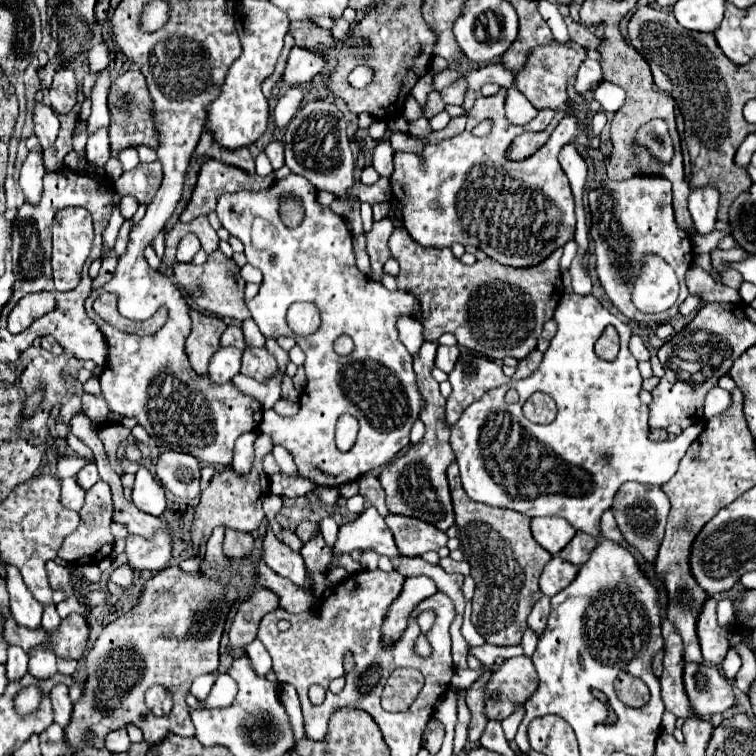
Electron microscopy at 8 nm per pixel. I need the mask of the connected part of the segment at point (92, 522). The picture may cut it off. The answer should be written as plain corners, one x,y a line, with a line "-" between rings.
99,480
85,496
85,506
79,512
81,522
75,528
75,532
71,532
61,548
59,548
59,558
63,558
69,564
77,564
77,562
85,562
85,558
89,558
89,562
101,562
103,558
107,558
113,550
115,538
111,534
111,522
113,522
113,502
111,502
111,490
109,484
105,484
103,480

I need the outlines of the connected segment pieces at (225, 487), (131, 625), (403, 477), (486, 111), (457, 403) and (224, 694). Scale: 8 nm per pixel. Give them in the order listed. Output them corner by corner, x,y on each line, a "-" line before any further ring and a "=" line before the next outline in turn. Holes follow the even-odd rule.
259,434
255,440
255,466
247,476
239,476
235,470
227,470
227,468
219,468
215,472
209,486
201,492
199,506
195,508
195,514
193,514
193,524
191,524
193,548
201,548
203,540
207,540
211,536
215,526
227,526
227,528
241,530
241,532
253,532
259,528
261,520
265,518
263,508
261,508
261,498
263,498
263,494
269,492
269,478
263,474
261,458
267,452
271,452
271,448
273,448
271,438
=
177,566
163,568
157,576
145,582
143,592
139,596
137,606
115,622
107,624
95,646
87,654
87,682
83,698
73,706
71,722
67,724
65,744
71,752
79,752
83,748
105,748
105,736
111,730
125,728
127,724
135,724
143,730
143,736
149,744
157,744
171,730
179,736
195,736
193,722
187,712
185,696
197,676
211,674
219,666
219,640
223,634
227,612
237,600
237,592
229,584
221,584
209,580
203,574
187,574
-
151,686
165,686
173,696
173,710
167,716
155,716
145,704
145,692
=
423,342
419,356
413,360
413,368
417,374
417,388
423,398
423,408
419,418
425,424
425,436
419,444
411,444
411,448
395,458
391,464
383,468
379,474
381,486
387,494
387,508
393,514
405,514
405,516
415,516
421,518
439,530
447,532
455,524
455,514
451,506
451,494
449,494
449,484
447,484
447,466
455,460
453,450
449,446
449,436
451,436
451,426
445,422
445,398
439,392
439,384
431,376
431,366
435,362
435,352
437,352
437,342
=
501,88
495,96
483,98
479,96
469,110
467,116
467,128
459,136
447,138
437,144
425,144
423,148
423,158
425,164
421,164
417,154
411,152
395,152
393,154
393,174
389,176
391,192
395,202
401,204
401,216
403,216
403,226
411,234
413,240
417,240
425,248
445,248
455,242
459,244
471,244
485,252
489,258
507,264
507,266
533,266
545,260
555,248
565,246
567,240
573,238
575,234
575,204
573,204
573,194
569,188
569,182
565,180
565,172
561,172
561,164
557,160
561,148
565,144
571,144
577,134
581,132
581,120
575,114
573,106
561,106
555,110
545,110
537,112
537,116
527,124
527,126
515,126
505,118
505,88
-
557,112
563,112
563,118
559,120
557,128
553,130
551,138
547,144
543,144
533,156
521,160
521,162
511,162
507,158
507,148
511,142
521,134
521,132
541,132
541,128
547,128
549,122
557,116
-
491,118
493,128
485,138
473,136
473,128
483,120
=
461,352
455,370
449,374
449,382
453,392
447,398
447,420
455,424
469,404
479,400
487,390
503,386
507,376
497,362
475,352
=
219,674
209,696
201,702
203,708
227,708
233,700
235,700
235,694
237,694
237,684
231,680
229,674

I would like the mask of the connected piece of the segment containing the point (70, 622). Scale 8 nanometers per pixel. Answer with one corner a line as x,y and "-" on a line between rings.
79,614
67,616
59,630
53,632
53,650
61,658
83,658
85,648
87,648
87,638
89,638
89,626
87,618

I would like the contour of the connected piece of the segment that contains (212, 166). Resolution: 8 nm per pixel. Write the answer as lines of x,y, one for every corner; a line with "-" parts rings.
207,158
201,164
197,174
197,184
193,188
193,196
179,216
179,222
191,222
201,214
209,214
215,210
217,198
225,192
239,190
259,190
271,186
271,176
249,176
241,168
233,168
229,164
221,164
217,158

